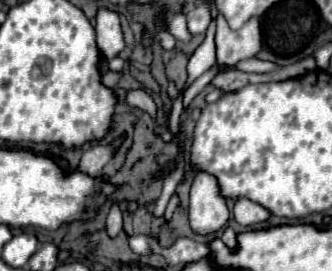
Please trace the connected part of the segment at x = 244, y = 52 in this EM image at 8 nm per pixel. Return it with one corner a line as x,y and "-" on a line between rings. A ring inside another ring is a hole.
222,16
216,18
216,64
236,66
240,60
258,56
262,50
260,22
252,18
242,30
230,30

